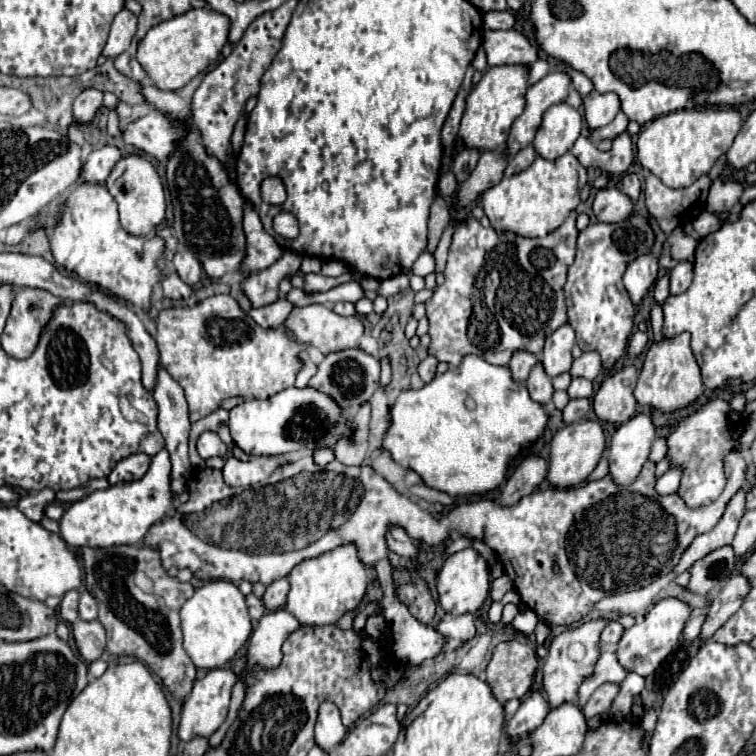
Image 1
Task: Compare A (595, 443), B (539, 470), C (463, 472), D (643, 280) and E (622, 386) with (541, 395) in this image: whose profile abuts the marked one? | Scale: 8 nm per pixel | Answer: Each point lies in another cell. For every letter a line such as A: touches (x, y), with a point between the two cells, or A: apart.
A: apart
B: apart
C: touches (532, 398)
D: apart
E: apart

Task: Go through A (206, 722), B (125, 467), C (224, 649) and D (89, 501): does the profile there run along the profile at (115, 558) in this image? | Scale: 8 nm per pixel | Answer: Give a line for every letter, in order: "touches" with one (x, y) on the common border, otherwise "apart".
A: touches (191, 688)
B: apart
C: touches (182, 634)
D: touches (110, 546)

